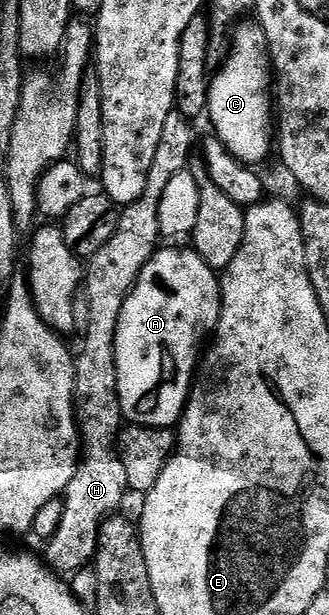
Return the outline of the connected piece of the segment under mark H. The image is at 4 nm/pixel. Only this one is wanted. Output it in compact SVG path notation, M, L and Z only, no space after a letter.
M132 202L120 214L123 215L119 218L119 231L112 236L111 242L104 244L103 254L95 258L95 267L85 274L87 343L75 358L75 417L82 446L81 465L73 480L69 480L62 499L61 524L53 537L45 542L47 565L63 576L94 563L101 528L118 511L115 509L122 504L123 497L129 494L125 464L119 459L117 449L125 419L117 388L115 333L119 330L125 300L131 295L143 265L160 245L161 235L155 210L147 210L147 206L136 206Z

